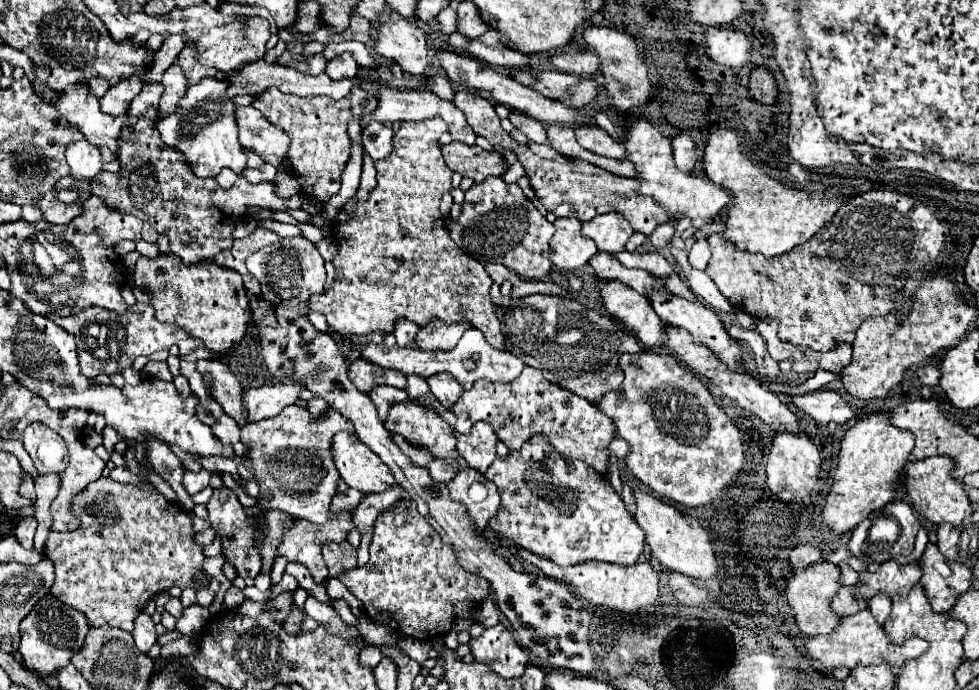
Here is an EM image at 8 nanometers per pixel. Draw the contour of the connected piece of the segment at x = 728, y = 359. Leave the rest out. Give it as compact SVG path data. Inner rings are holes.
M652 291L648 295L648 299L650 299L650 305L654 307L654 311L662 317L664 323L680 327L680 329L686 329L694 337L696 343L710 347L720 357L720 361L724 361L728 365L740 365L742 347L738 345L738 341L734 341L726 333L726 329L724 329L722 321L718 319L716 311L712 311L710 307L704 307L704 303L698 301L698 299L686 299L686 297L680 297L680 295L672 295L668 291Z

